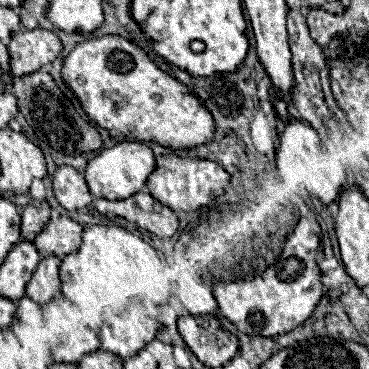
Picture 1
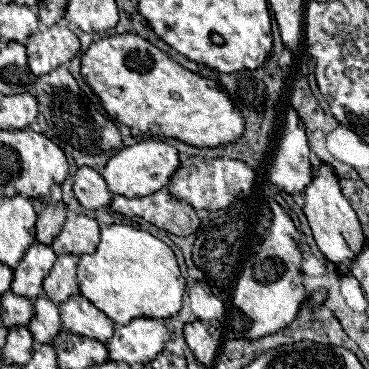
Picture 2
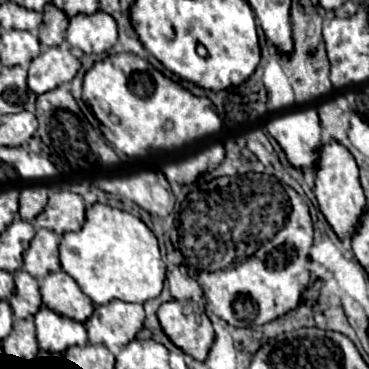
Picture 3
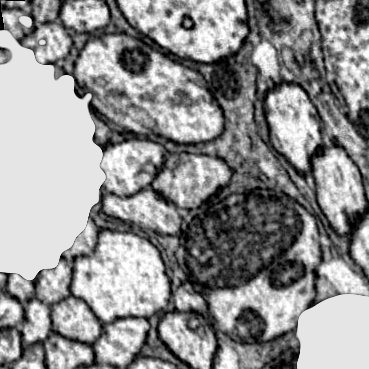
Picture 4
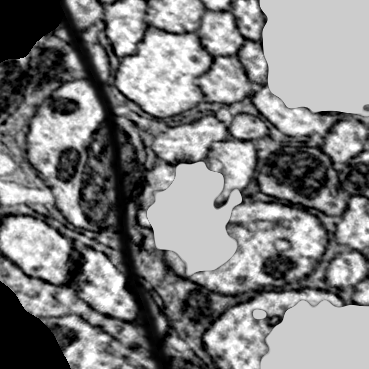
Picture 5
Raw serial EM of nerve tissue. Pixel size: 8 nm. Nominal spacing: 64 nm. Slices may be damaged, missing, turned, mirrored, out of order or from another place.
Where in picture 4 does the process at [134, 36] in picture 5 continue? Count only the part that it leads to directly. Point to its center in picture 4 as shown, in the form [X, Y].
[123, 340]

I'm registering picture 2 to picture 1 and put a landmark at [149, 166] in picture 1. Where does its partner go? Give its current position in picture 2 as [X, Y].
[171, 164]

